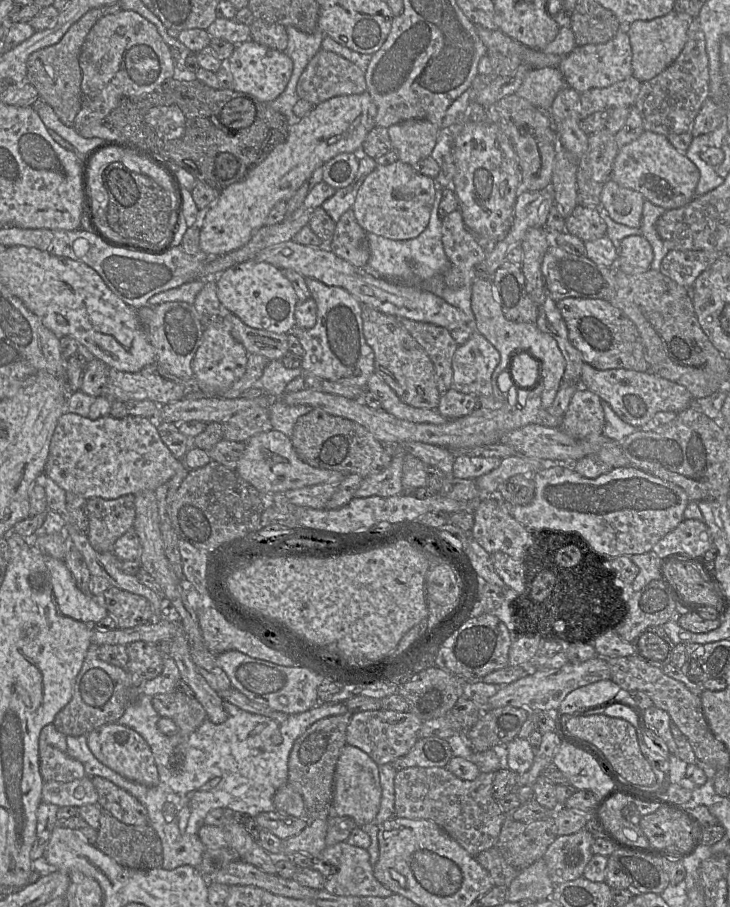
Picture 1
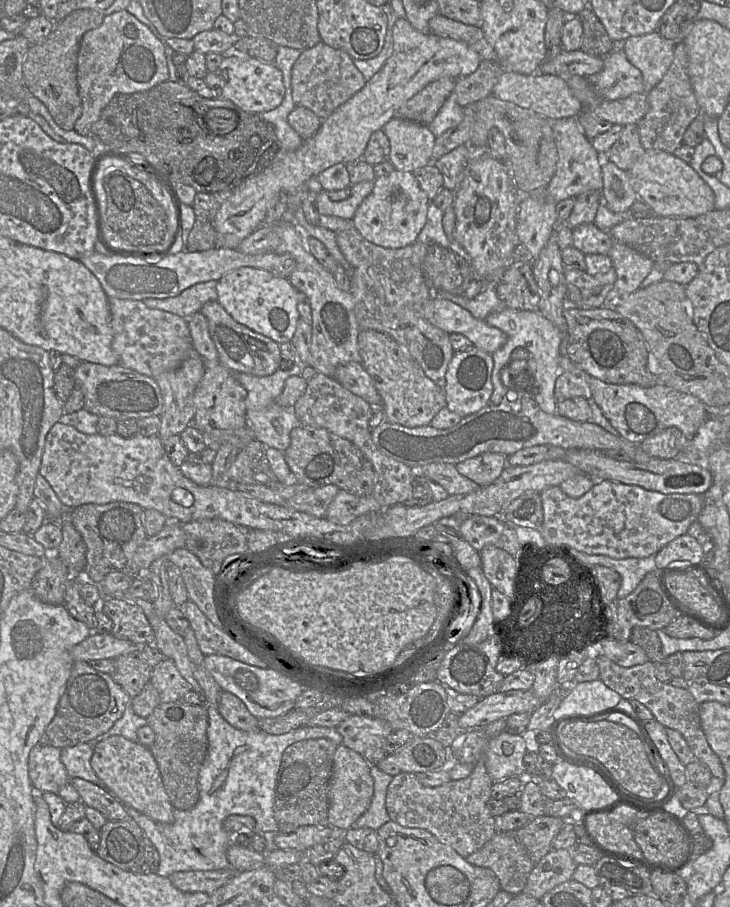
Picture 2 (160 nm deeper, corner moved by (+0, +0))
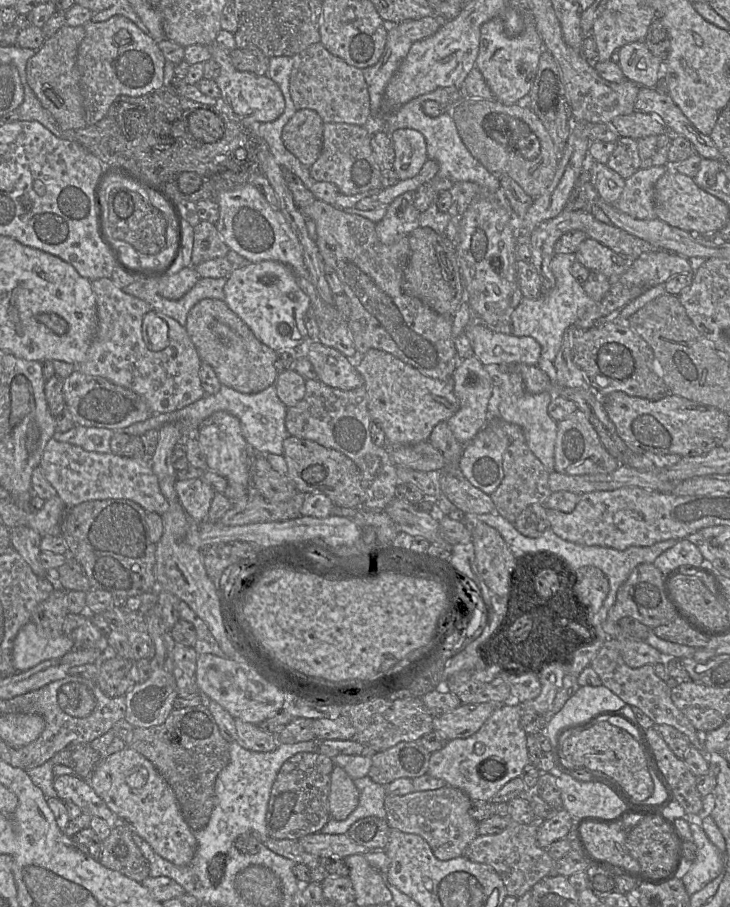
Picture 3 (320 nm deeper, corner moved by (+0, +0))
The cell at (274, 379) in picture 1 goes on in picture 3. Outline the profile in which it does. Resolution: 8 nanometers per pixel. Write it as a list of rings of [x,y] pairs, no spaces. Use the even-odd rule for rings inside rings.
[[[270,385],[268,388],[264,389],[261,392],[254,393],[254,394],[245,394],[238,392],[232,388],[221,386],[219,391],[212,395],[204,395],[199,400],[193,402],[192,404],[173,412],[163,413],[163,414],[152,414],[150,418],[143,422],[138,422],[132,424],[128,427],[125,427],[120,430],[116,430],[114,432],[124,432],[131,436],[138,436],[141,437],[150,429],[157,429],[159,430],[164,424],[166,423],[174,423],[174,422],[183,422],[184,423],[184,434],[190,434],[191,432],[197,430],[198,426],[201,422],[211,416],[213,413],[218,411],[225,411],[229,414],[235,416],[239,419],[241,424],[241,429],[243,436],[248,443],[248,445],[258,453],[261,454],[283,454],[283,442],[286,438],[290,435],[285,426],[285,417],[287,412],[287,407],[281,402],[278,398],[276,393],[275,385]]]

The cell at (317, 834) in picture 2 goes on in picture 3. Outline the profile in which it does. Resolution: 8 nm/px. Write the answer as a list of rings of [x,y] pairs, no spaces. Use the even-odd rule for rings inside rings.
[[[317,832],[299,838],[298,842],[306,852],[321,858],[346,858],[347,856],[354,854],[367,854],[373,851],[385,851],[385,850],[372,850],[365,846],[357,844],[352,839],[350,839],[347,834],[325,834],[322,832]]]

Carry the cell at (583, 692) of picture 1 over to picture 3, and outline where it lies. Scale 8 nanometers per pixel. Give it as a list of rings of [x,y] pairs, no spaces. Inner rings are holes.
[[[603,684],[600,686],[580,686],[575,694],[568,699],[565,705],[557,712],[544,728],[543,733],[551,742],[552,748],[556,745],[556,739],[560,733],[577,728],[586,723],[592,716],[600,712],[623,712],[620,709],[626,703],[615,695]]]

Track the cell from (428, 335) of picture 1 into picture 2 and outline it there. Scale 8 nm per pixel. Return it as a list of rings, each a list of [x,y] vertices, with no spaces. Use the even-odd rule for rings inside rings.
[[[346,221],[336,233],[336,242],[351,265],[350,293],[360,330],[376,330],[391,336],[419,364],[425,375],[444,388],[448,365],[455,353],[449,334],[421,316],[421,307],[434,292],[422,271],[413,246],[385,248],[365,239],[352,221]]]

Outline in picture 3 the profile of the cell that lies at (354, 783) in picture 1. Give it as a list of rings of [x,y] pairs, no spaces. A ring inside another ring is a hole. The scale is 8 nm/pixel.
[[[334,766],[331,773],[328,797],[330,817],[342,821],[357,808],[360,793],[352,779],[340,766]]]

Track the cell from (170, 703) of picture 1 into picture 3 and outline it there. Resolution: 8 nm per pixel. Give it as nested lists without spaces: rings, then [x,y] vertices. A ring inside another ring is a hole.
[[[206,705],[173,708],[166,720],[148,728],[134,728],[128,747],[145,756],[173,789],[182,816],[192,831],[201,831],[208,824],[214,807],[214,786],[219,773],[229,763],[229,742],[226,741]]]

